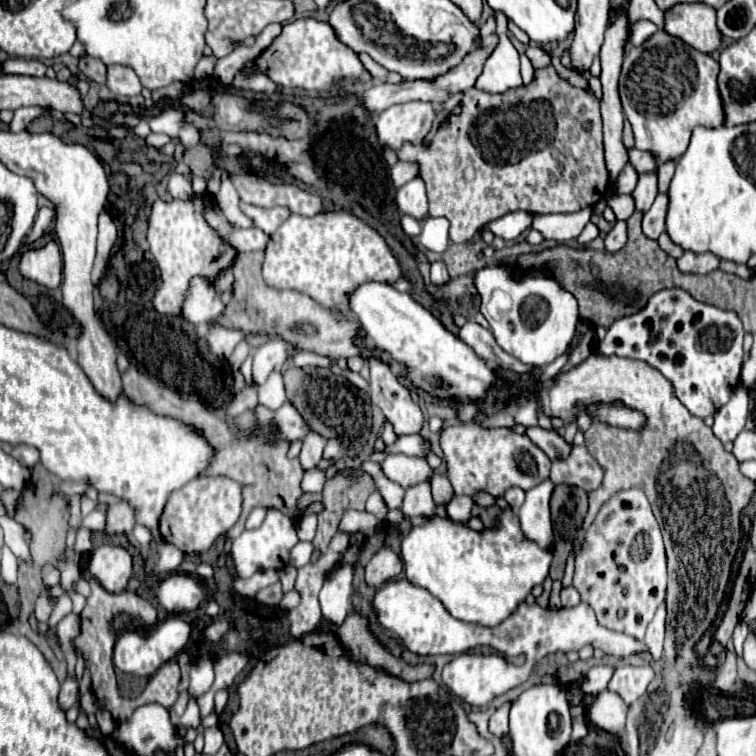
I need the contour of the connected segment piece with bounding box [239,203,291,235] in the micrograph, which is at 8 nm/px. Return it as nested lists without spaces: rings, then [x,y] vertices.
[[[239,203],[239,207],[253,221],[253,225],[263,229],[267,235],[271,235],[291,215],[291,211],[287,207],[281,207],[281,205],[265,209],[265,207],[249,205],[249,203]]]

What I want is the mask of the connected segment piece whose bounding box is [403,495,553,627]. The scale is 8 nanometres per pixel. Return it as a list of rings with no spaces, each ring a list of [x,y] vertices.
[[[455,495],[447,507],[447,519],[435,515],[423,527],[413,527],[413,531],[403,539],[403,565],[407,579],[413,585],[423,587],[431,595],[435,595],[455,619],[483,627],[495,627],[515,611],[517,603],[525,601],[533,585],[543,585],[549,575],[553,555],[551,551],[541,551],[537,543],[523,537],[519,517],[509,509],[499,517],[499,529],[485,529],[483,533],[471,531],[469,527],[465,527],[465,521],[471,517],[471,507],[471,497]]]

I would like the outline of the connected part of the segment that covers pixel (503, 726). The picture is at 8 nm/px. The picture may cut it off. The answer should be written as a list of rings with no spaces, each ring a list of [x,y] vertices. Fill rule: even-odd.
[[[499,707],[491,719],[489,719],[489,731],[497,737],[503,737],[507,733],[507,713],[509,713],[509,707]]]

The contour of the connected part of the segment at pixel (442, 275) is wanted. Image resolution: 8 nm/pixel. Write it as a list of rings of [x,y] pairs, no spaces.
[[[441,261],[431,263],[431,283],[433,283],[433,285],[443,287],[443,285],[447,285],[449,279],[451,279],[451,277],[449,277],[449,273],[447,273],[445,263],[441,263]]]

